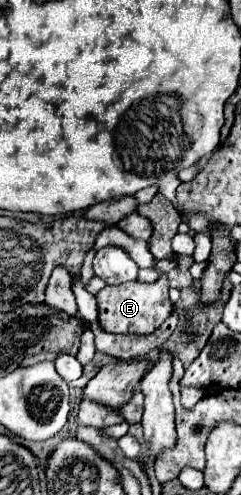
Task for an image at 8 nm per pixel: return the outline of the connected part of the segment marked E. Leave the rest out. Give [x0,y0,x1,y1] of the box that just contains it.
[95,274,173,336]

